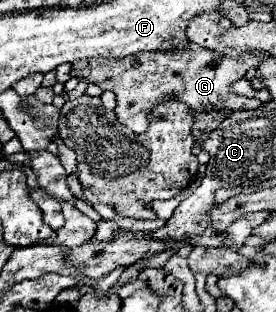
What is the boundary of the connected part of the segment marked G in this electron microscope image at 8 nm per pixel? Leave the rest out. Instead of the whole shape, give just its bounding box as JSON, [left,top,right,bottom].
[70,45,260,133]

